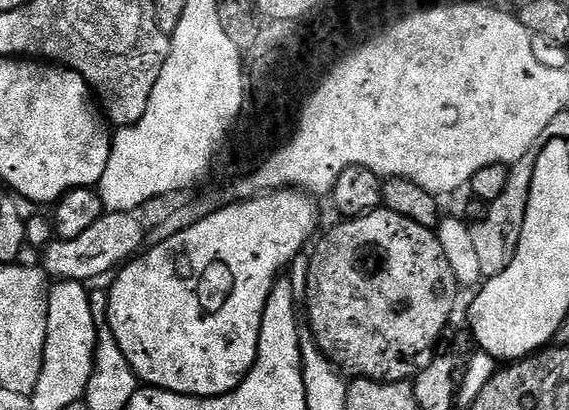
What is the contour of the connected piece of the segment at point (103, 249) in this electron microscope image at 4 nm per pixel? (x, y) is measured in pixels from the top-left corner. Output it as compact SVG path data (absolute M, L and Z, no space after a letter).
M105 212L93 225L85 228L81 236L55 240L43 254L41 266L52 279L77 281L86 284L100 272L119 270L144 249L145 226L135 219L134 213L113 214Z

